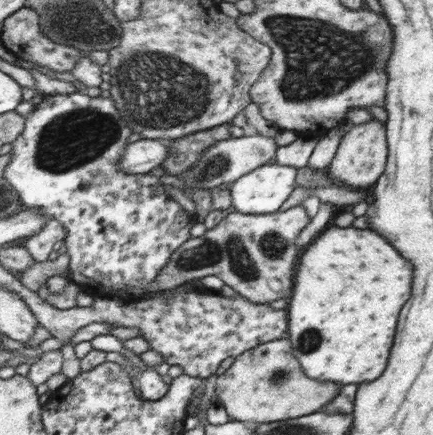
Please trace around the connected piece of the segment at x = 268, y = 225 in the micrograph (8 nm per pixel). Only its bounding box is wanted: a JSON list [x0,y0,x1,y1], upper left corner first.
[106,206,310,304]

